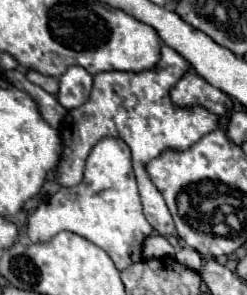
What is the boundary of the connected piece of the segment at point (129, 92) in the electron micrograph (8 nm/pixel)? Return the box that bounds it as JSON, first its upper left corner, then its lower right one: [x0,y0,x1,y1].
[54,44,219,246]

